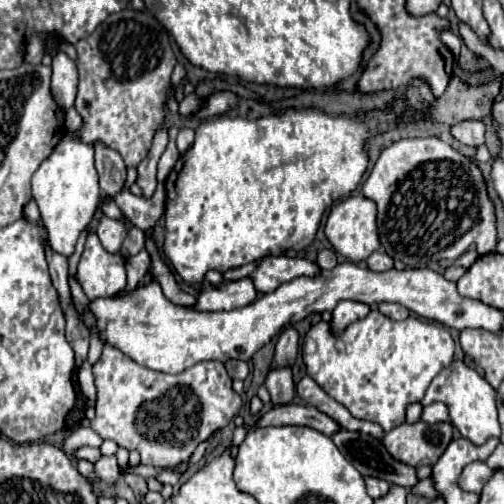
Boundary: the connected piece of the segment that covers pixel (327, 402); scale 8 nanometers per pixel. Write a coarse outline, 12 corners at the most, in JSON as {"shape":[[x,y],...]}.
{"shape":[[305,376],[297,394],[311,406],[341,420],[347,430],[381,436],[383,428],[357,420]]}

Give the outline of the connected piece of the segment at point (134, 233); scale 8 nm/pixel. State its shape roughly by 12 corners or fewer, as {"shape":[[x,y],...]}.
{"shape":[[129,230],[121,254],[125,258],[145,250],[145,238],[139,230]]}

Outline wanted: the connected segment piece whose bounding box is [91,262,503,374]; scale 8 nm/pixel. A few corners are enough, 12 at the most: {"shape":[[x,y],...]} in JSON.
{"shape":[[353,262],[229,312],[175,306],[157,282],[91,312],[145,368],[247,362],[341,300],[397,302],[455,330],[503,316],[429,268]]}

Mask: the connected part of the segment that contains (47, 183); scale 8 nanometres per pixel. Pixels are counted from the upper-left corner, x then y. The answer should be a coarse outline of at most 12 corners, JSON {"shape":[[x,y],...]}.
{"shape":[[65,134],[33,174],[51,248],[69,258],[101,200],[93,144]]}

